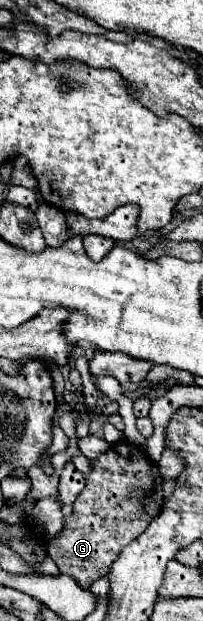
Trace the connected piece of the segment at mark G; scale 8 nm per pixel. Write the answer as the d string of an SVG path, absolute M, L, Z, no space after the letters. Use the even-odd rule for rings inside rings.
M126 439L116 444L114 451L97 457L91 465L91 471L85 475L85 489L77 495L71 517L65 517L61 535L47 541L47 553L59 571L73 577L83 589L89 589L93 581L109 573L121 549L141 535L163 507L159 467L139 447L128 453Z

